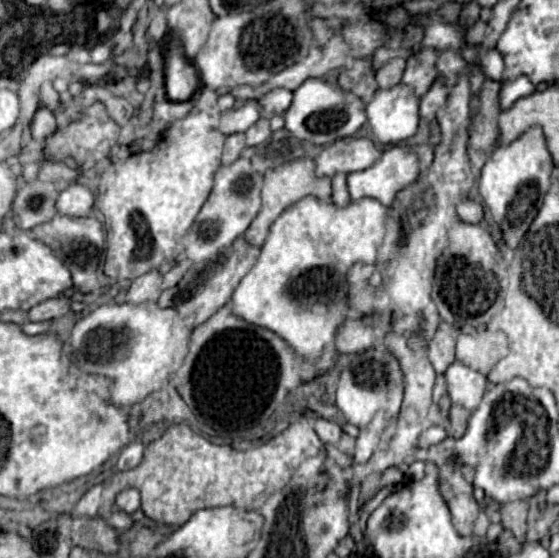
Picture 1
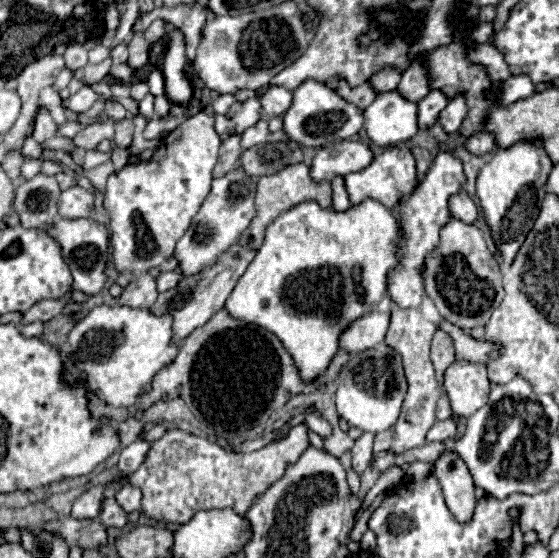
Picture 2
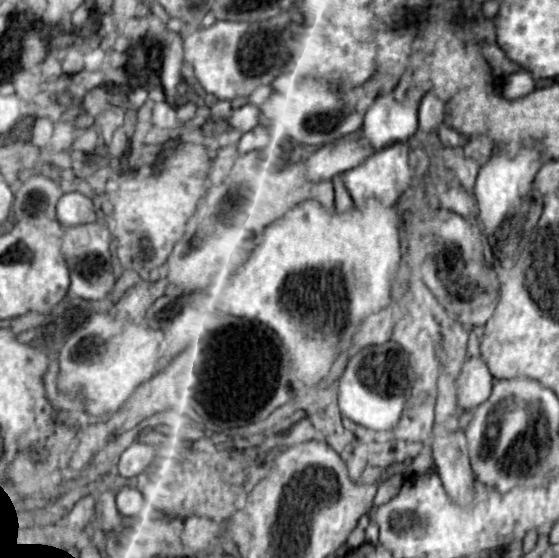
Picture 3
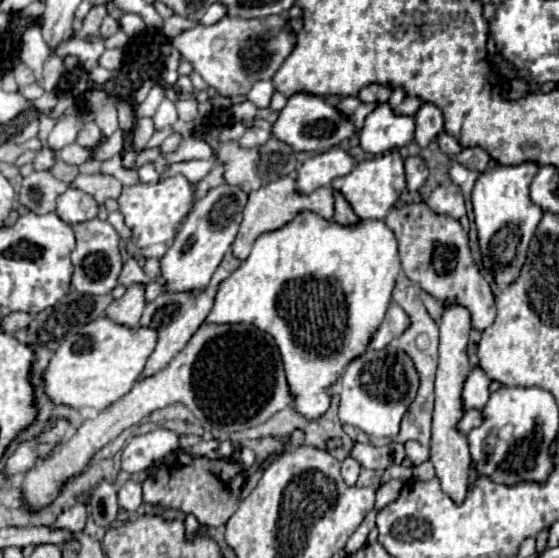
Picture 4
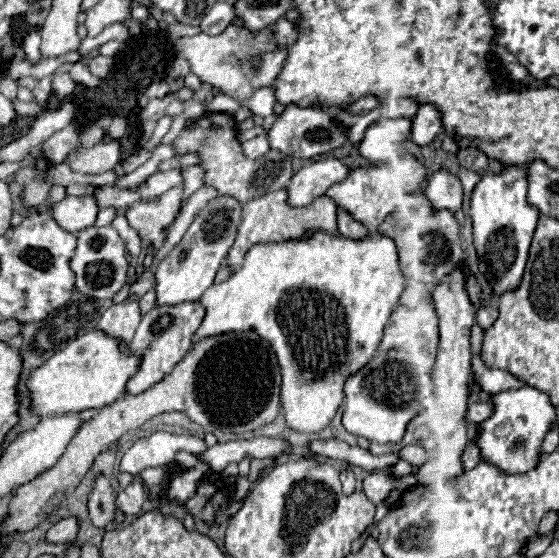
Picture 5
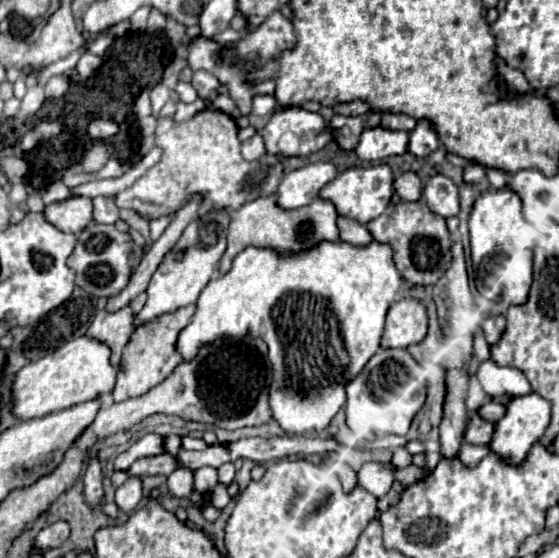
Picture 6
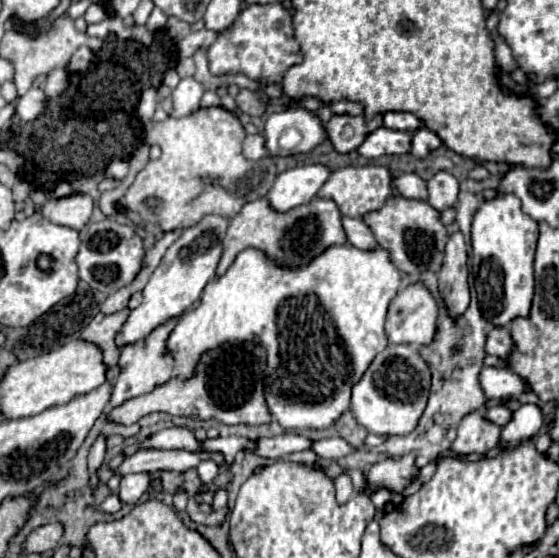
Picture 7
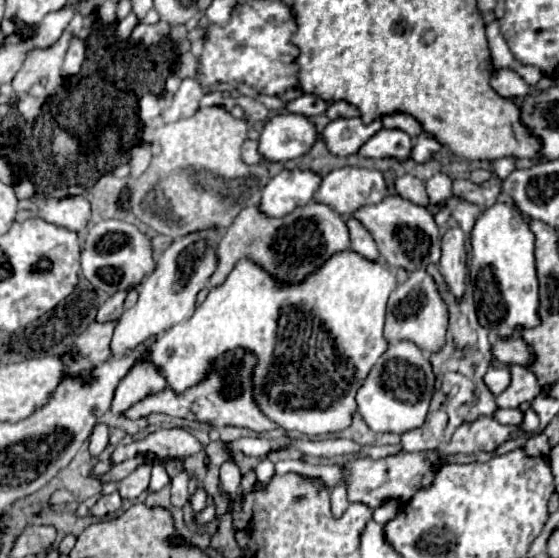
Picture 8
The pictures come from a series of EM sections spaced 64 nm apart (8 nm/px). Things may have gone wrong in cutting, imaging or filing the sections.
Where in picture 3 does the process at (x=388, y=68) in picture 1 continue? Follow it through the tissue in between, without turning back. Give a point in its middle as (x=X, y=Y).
(x=381, y=84)

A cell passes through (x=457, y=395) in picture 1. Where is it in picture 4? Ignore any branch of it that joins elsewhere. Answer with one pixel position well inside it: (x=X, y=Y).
(x=476, y=393)

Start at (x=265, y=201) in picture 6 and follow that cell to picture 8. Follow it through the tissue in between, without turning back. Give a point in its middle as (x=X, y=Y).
(x=289, y=248)

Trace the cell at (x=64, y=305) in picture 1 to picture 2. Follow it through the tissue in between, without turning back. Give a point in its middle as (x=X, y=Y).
(x=47, y=309)

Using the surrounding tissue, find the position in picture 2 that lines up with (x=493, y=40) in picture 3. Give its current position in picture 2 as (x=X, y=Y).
(x=491, y=44)

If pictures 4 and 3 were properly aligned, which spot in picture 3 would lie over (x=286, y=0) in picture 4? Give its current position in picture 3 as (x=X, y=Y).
(x=284, y=4)

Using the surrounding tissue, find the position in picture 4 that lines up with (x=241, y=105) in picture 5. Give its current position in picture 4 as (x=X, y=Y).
(x=240, y=100)

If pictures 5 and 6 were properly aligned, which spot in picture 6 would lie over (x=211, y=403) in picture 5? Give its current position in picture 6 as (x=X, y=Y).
(x=208, y=402)

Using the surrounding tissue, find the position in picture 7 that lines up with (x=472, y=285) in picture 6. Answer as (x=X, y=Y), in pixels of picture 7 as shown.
(x=474, y=281)

